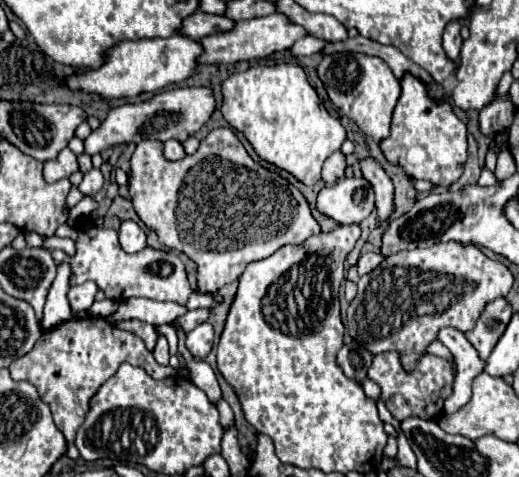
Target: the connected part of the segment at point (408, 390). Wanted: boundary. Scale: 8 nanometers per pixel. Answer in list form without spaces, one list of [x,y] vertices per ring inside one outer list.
[[[386,351],[374,357],[372,369],[368,371],[368,377],[380,385],[382,389],[382,401],[386,403],[386,409],[392,413],[396,421],[404,421],[408,417],[420,417],[420,419],[438,419],[444,413],[444,399],[452,395],[452,383],[454,383],[454,367],[450,359],[436,357],[436,355],[422,355],[416,361],[416,367],[412,373],[404,371],[400,365],[400,353],[398,351]]]

